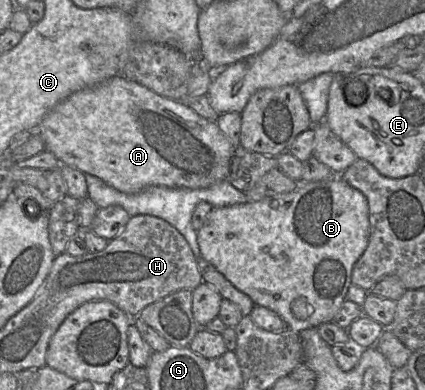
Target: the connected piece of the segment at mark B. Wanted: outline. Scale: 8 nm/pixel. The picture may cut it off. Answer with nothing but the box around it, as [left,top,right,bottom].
[197,175,369,333]

